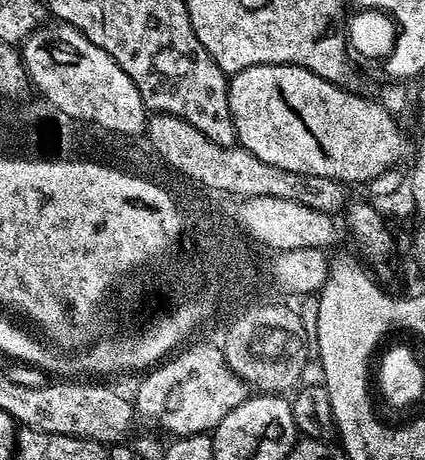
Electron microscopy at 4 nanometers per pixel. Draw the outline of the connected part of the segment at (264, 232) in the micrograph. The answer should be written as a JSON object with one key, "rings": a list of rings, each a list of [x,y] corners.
{"rings":[[[248,196],[240,199],[235,208],[235,220],[255,240],[275,248],[279,252],[301,250],[302,248],[330,249],[330,244],[338,238],[335,229],[336,217],[329,212],[313,210],[309,206],[301,206],[297,202],[289,202],[289,198],[265,198],[264,196]]]}

